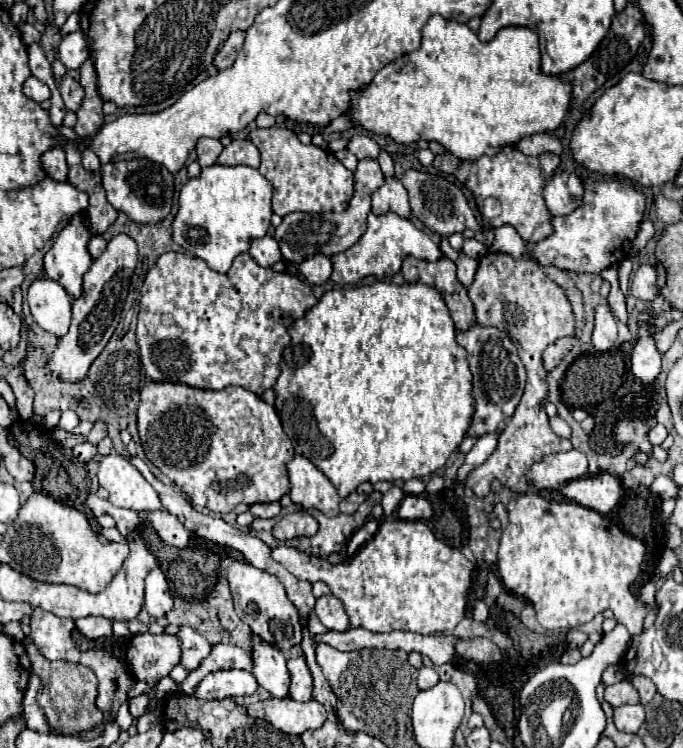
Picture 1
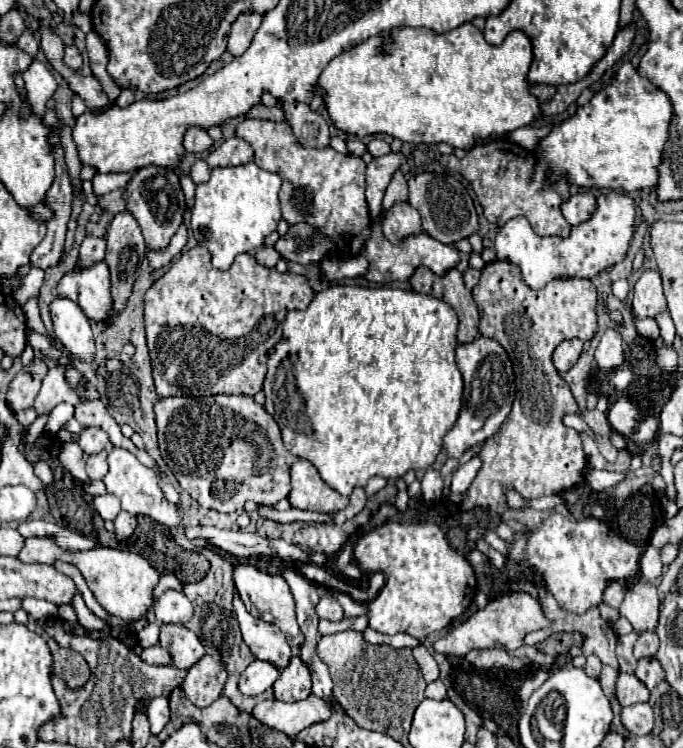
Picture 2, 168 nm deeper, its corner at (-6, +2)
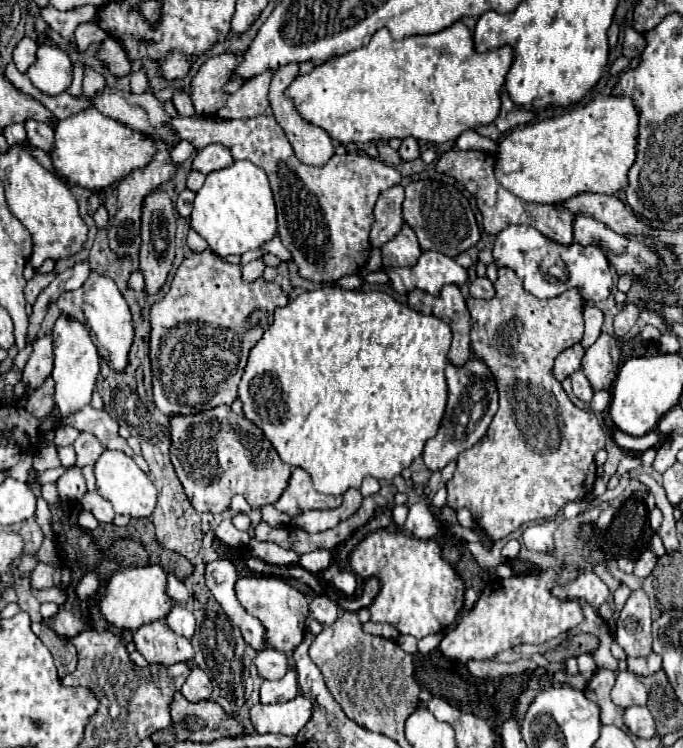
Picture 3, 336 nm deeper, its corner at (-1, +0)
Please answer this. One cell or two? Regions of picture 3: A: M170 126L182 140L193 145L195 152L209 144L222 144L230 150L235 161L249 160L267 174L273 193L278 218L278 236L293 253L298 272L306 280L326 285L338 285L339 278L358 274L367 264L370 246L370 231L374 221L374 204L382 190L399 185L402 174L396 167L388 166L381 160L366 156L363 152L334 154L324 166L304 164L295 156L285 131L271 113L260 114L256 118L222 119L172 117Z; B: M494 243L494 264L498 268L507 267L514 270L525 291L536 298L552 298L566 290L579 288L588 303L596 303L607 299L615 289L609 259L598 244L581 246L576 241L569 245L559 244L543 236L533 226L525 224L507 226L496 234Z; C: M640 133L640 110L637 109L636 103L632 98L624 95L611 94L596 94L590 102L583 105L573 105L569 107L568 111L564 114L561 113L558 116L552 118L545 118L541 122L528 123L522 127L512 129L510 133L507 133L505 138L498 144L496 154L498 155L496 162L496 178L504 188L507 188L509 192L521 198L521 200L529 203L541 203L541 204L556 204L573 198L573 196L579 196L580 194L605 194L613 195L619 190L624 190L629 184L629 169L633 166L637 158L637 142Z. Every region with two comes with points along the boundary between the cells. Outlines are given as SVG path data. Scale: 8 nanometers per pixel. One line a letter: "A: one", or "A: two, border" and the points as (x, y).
A: one
B: one
C: one

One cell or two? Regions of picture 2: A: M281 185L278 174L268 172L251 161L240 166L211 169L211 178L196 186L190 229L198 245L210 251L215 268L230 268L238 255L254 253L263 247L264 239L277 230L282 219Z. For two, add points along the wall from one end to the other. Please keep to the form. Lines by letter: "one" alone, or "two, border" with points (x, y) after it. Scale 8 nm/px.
A: one

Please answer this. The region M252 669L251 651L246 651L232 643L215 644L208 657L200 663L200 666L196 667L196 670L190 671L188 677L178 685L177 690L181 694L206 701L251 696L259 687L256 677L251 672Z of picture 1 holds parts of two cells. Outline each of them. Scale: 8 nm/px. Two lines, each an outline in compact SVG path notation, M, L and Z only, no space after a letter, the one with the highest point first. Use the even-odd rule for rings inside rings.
M232 643L215 644L212 651L196 670L190 671L188 677L178 685L178 691L181 694L192 695L196 684L204 679L208 673L220 670L247 670L253 669L253 660L251 651L246 651L240 646Z
M220 670L208 673L196 684L193 697L212 701L217 699L232 699L235 696L251 696L259 687L256 677L247 670Z

